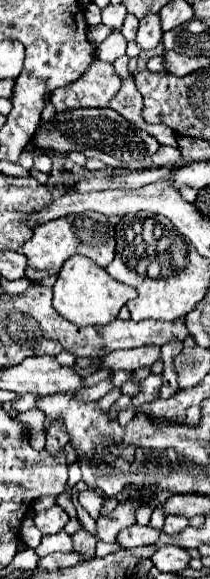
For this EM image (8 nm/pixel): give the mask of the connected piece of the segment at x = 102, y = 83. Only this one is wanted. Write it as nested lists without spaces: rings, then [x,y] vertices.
[[[95,60],[77,82],[65,88],[57,88],[51,94],[51,104],[57,112],[77,108],[103,108],[109,106],[119,88],[121,80],[117,78],[113,64]]]

